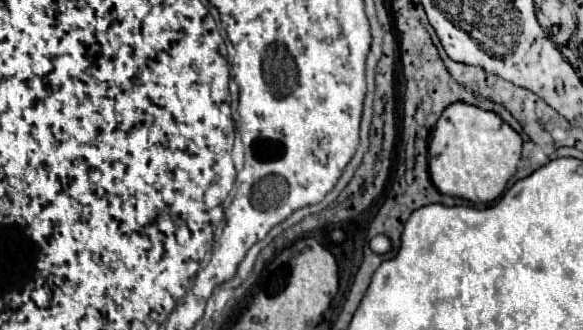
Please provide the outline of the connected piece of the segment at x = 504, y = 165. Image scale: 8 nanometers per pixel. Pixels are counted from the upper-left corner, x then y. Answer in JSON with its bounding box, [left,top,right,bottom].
[429,102,521,204]

